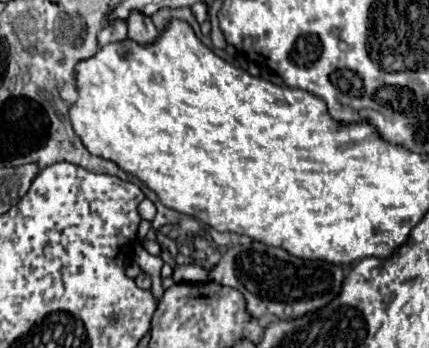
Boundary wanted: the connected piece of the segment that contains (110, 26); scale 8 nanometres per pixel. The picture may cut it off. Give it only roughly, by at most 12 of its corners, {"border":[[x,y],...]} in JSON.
{"border":[[122,19],[106,21],[98,31],[98,45],[126,39]]}

